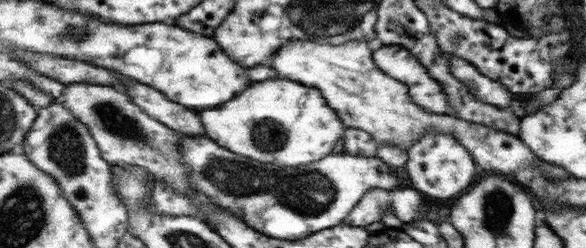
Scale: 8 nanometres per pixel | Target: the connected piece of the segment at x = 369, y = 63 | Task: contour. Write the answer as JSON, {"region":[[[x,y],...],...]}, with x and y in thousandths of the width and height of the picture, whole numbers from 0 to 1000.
{"region":[[[502,161],[493,185],[483,185],[476,218],[466,222],[461,262],[483,315],[500,315],[503,331],[544,359],[592,512],[626,528],[640,565],[684,593],[691,613],[725,536],[759,536],[797,601],[812,665],[824,677],[824,702],[869,710],[884,681],[915,673],[944,694],[954,710],[954,726],[971,710],[954,669],[940,669],[916,641],[906,597],[881,544],[838,524],[823,500],[804,500],[765,460],[735,460],[705,419],[696,383],[696,347],[657,298],[642,254],[638,210],[645,181],[630,161],[597,161],[589,177]]]}

